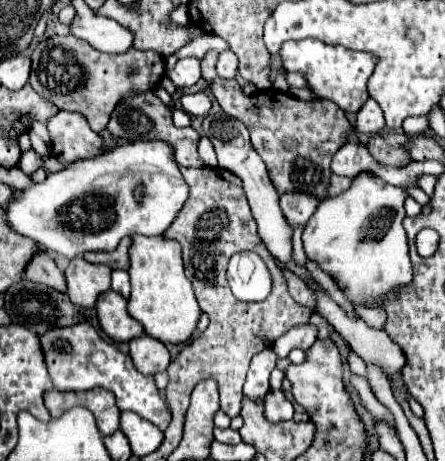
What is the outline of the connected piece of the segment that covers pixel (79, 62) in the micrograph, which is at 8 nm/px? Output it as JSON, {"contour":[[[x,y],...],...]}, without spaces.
{"contour":[[[50,36],[32,52],[32,88],[60,110],[82,114],[94,132],[102,132],[114,106],[134,94],[146,92],[164,76],[164,60],[158,52],[128,50],[126,54],[106,54],[74,36]]]}

